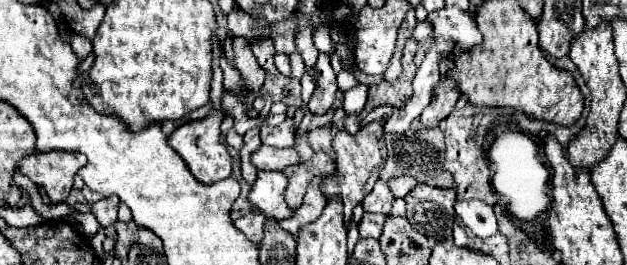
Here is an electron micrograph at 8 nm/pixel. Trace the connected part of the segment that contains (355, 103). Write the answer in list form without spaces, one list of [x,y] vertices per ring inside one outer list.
[[[356,85],[350,91],[344,93],[344,111],[348,115],[360,115],[360,111],[366,105],[366,95],[368,95],[368,87],[366,85]]]

